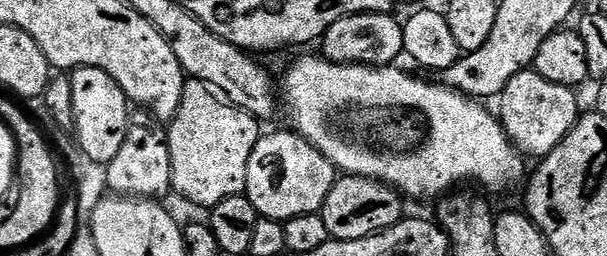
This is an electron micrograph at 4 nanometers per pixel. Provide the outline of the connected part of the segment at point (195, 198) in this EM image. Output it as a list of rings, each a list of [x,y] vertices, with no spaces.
[[[189,79],[179,101],[179,109],[168,124],[171,153],[172,190],[189,203],[211,209],[227,197],[245,195],[247,165],[263,134],[254,115],[220,99],[203,81]]]

